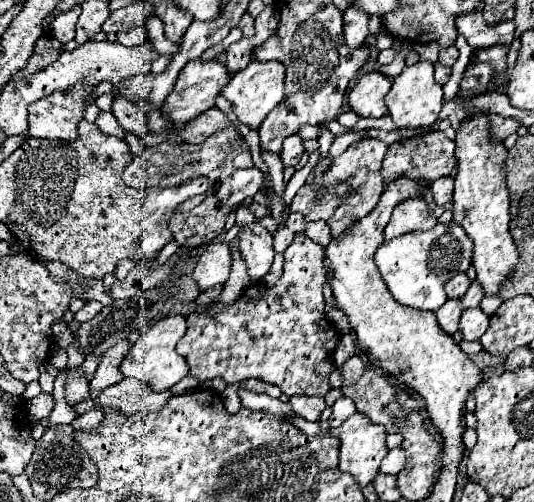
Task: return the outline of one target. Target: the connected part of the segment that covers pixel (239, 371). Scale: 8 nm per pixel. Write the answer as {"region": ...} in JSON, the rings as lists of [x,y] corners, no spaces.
{"region":[[[296,234],[294,242],[284,252],[284,274],[274,286],[252,284],[246,294],[242,294],[236,304],[224,308],[218,316],[190,314],[188,330],[178,342],[178,354],[188,362],[190,374],[198,380],[212,380],[216,376],[224,378],[228,384],[236,384],[248,378],[260,378],[264,382],[276,384],[286,396],[306,394],[306,396],[326,396],[330,390],[328,378],[320,376],[314,368],[322,360],[330,358],[338,346],[338,330],[324,316],[324,296],[322,288],[326,282],[324,268],[324,248],[312,242],[304,234]]]}

